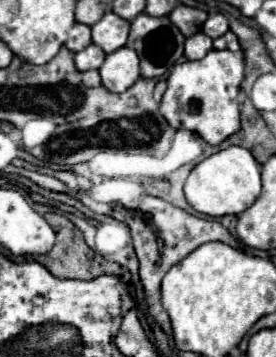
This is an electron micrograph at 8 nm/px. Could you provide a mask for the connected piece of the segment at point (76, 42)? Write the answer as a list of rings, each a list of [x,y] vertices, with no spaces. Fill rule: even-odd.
[[[76,23],[70,33],[68,33],[68,41],[66,41],[66,47],[74,53],[82,51],[84,47],[88,47],[92,43],[92,37],[90,37],[90,27],[88,25],[82,25],[82,23]]]

